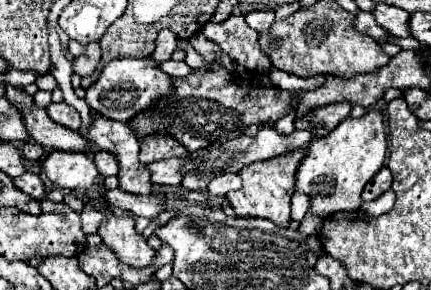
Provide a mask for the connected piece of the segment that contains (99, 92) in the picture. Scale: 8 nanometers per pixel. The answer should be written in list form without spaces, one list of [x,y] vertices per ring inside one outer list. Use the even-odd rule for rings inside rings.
[[[163,29],[157,37],[157,47],[155,47],[155,53],[151,53],[151,57],[111,61],[107,65],[107,69],[103,69],[103,75],[97,79],[97,83],[93,83],[87,89],[87,95],[85,95],[87,105],[107,119],[127,123],[137,113],[149,109],[149,105],[153,105],[153,101],[159,101],[161,97],[171,97],[173,95],[173,77],[169,77],[167,73],[161,73],[157,69],[157,65],[161,61],[171,59],[175,49],[177,49],[177,37],[173,33],[169,33],[169,29]]]

